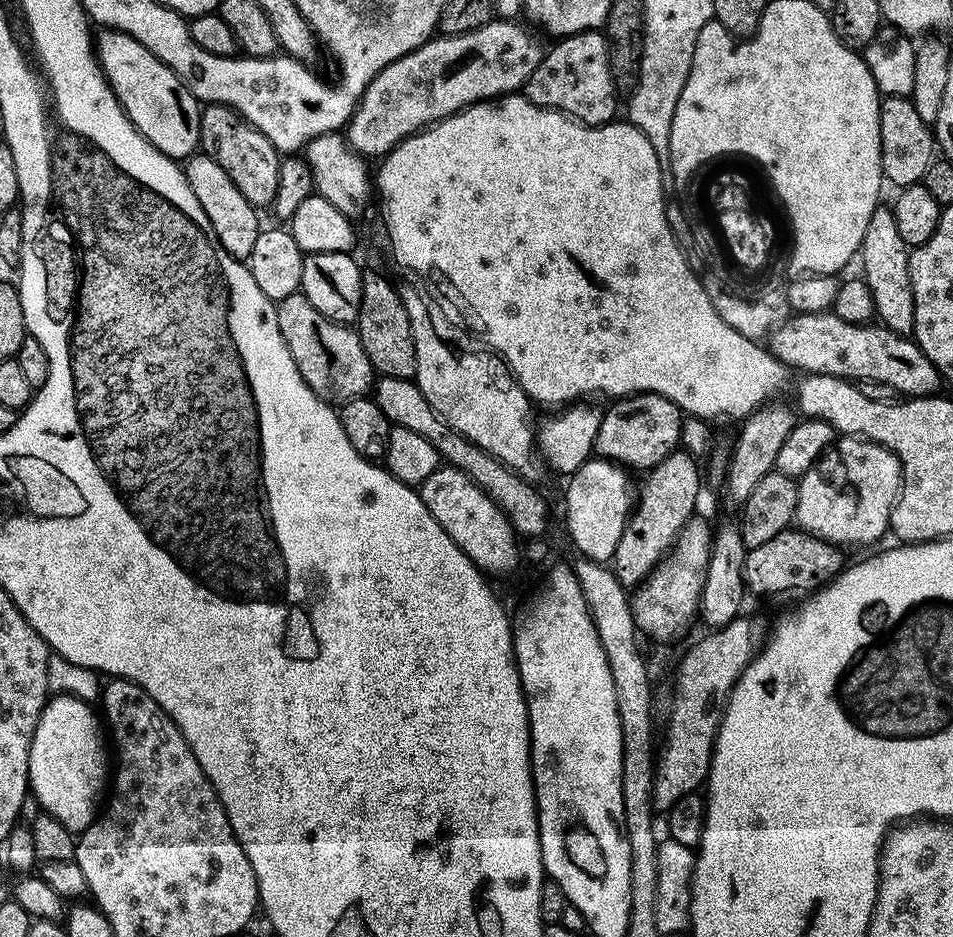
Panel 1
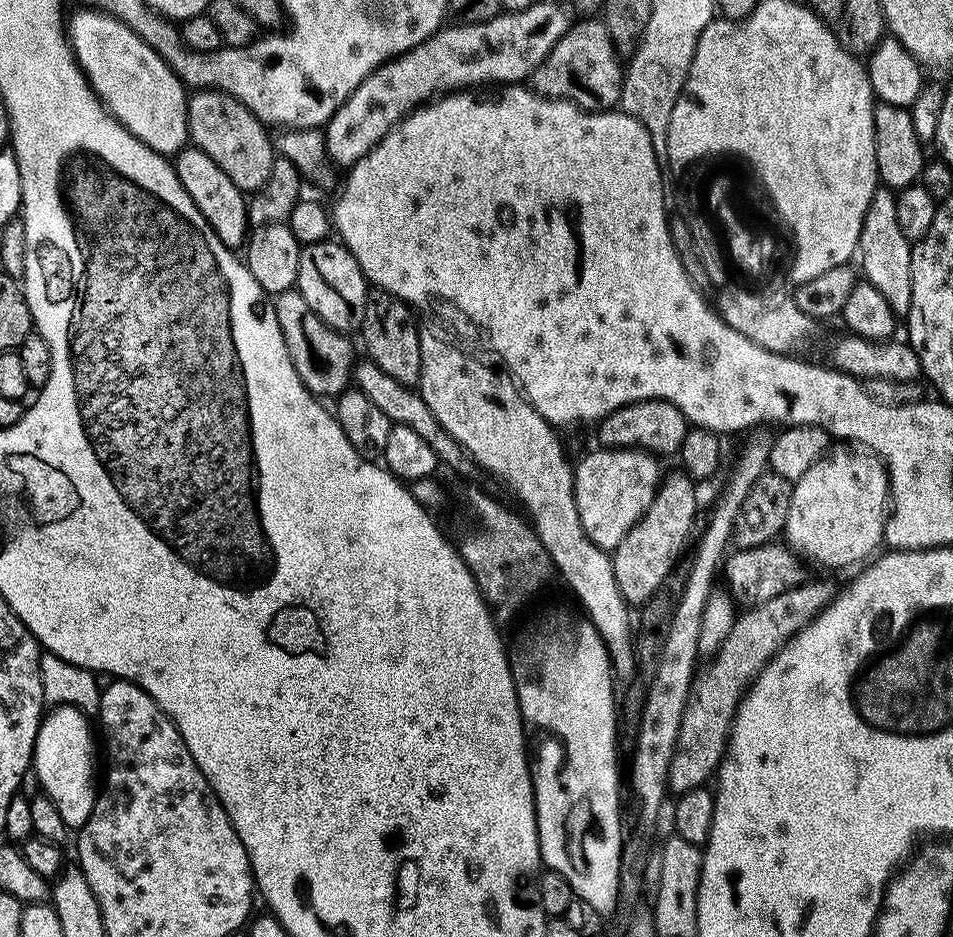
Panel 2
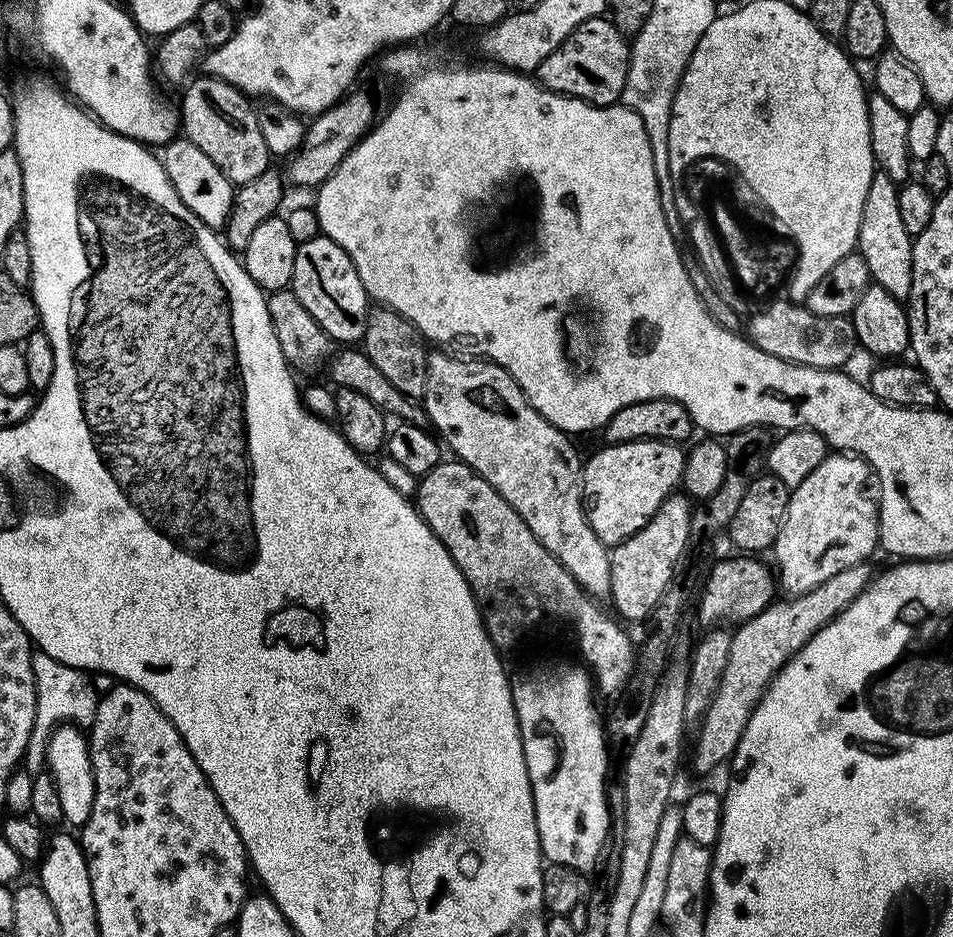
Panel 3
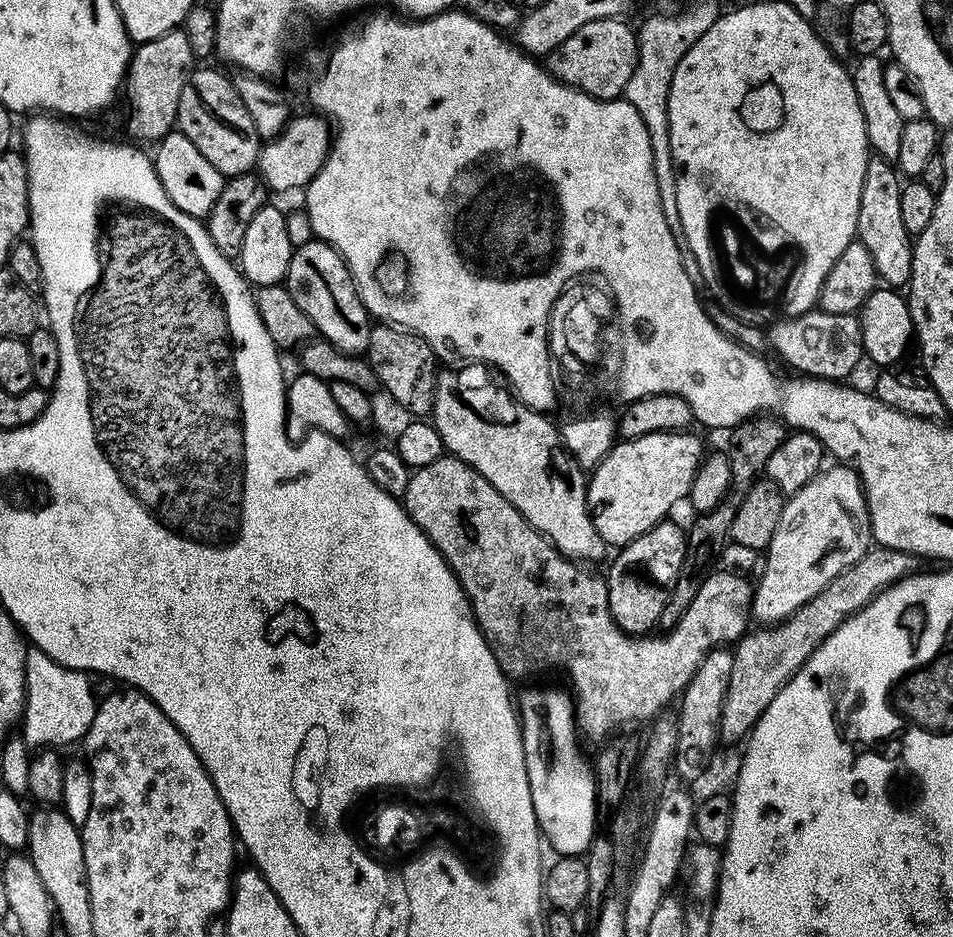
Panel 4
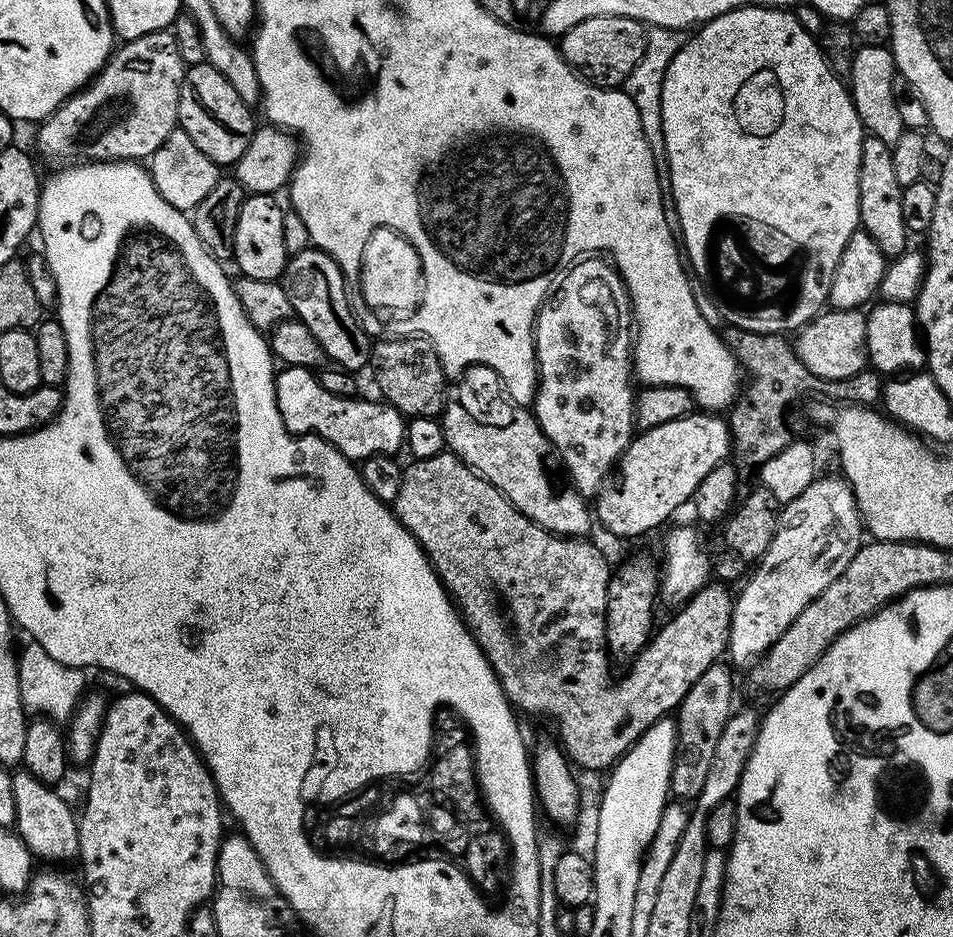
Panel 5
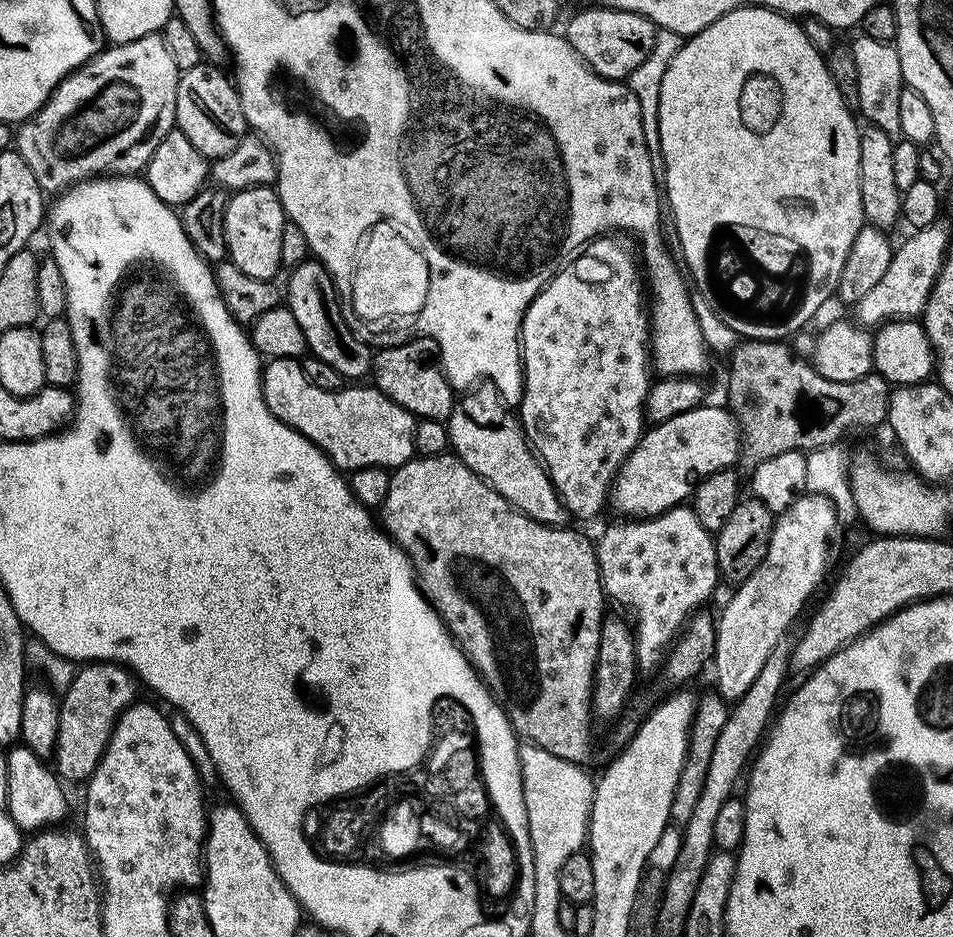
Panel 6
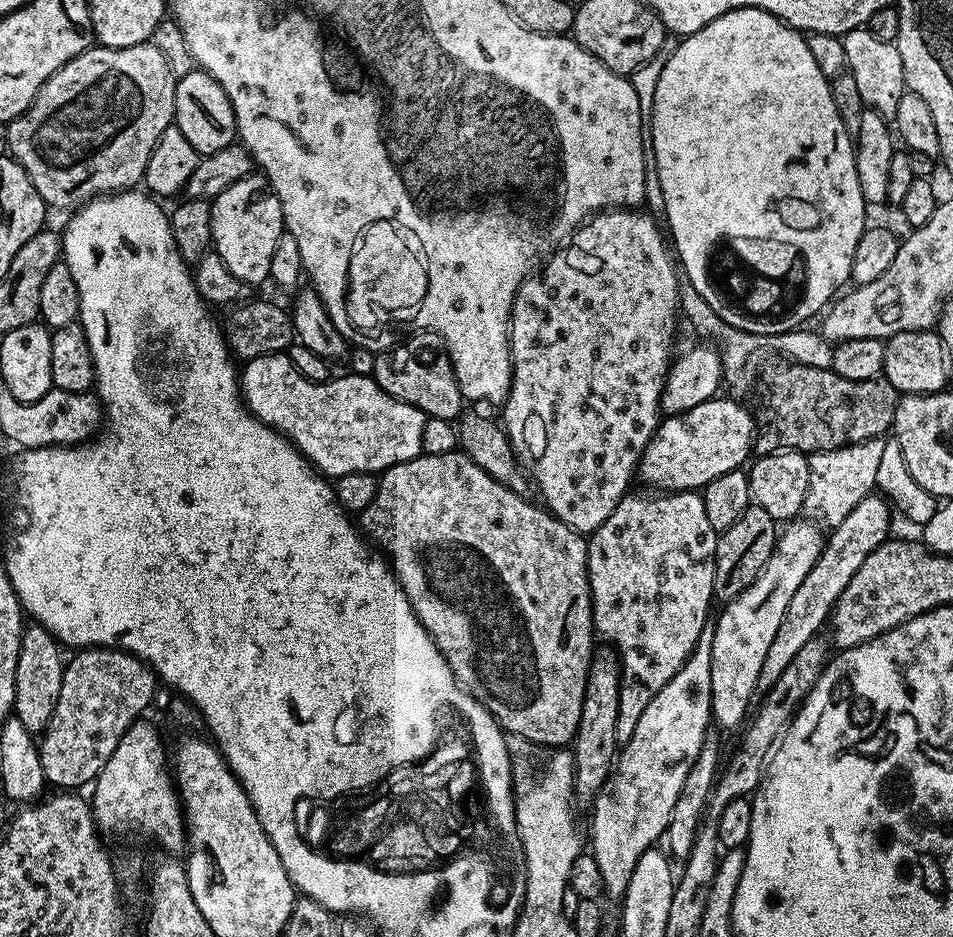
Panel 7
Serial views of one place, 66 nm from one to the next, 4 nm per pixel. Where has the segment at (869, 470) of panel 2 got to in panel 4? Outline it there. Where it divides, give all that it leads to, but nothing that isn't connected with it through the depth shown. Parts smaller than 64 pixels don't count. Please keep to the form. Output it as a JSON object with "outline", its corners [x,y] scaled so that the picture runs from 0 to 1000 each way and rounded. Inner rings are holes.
{"outline":[[[889,497],[866,498],[842,523],[824,533],[816,566],[806,580],[803,610],[791,623],[787,657],[809,668],[826,662],[884,608],[905,596],[916,580],[911,537],[901,506]]]}

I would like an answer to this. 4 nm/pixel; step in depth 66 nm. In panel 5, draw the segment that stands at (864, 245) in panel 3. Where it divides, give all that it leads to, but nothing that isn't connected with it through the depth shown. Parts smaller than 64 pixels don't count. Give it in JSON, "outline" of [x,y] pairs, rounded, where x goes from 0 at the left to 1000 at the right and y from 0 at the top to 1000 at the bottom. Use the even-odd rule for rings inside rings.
{"outline":[[[908,144],[905,152],[905,173],[900,177],[900,224],[902,243],[925,267],[929,275],[945,273],[954,264],[955,249],[951,237],[946,237],[946,207],[949,200],[942,194],[938,182],[936,155],[925,152],[925,147]]]}

